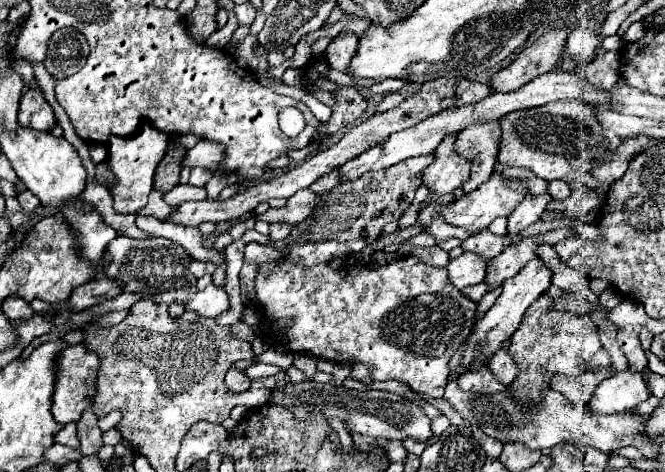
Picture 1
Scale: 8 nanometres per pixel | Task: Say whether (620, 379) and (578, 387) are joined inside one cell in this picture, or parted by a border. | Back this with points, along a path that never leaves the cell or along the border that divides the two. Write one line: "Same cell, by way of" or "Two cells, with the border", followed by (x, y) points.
Two cells, with the border (589, 405), (597, 386), (603, 380), (611, 377), (613, 369)

